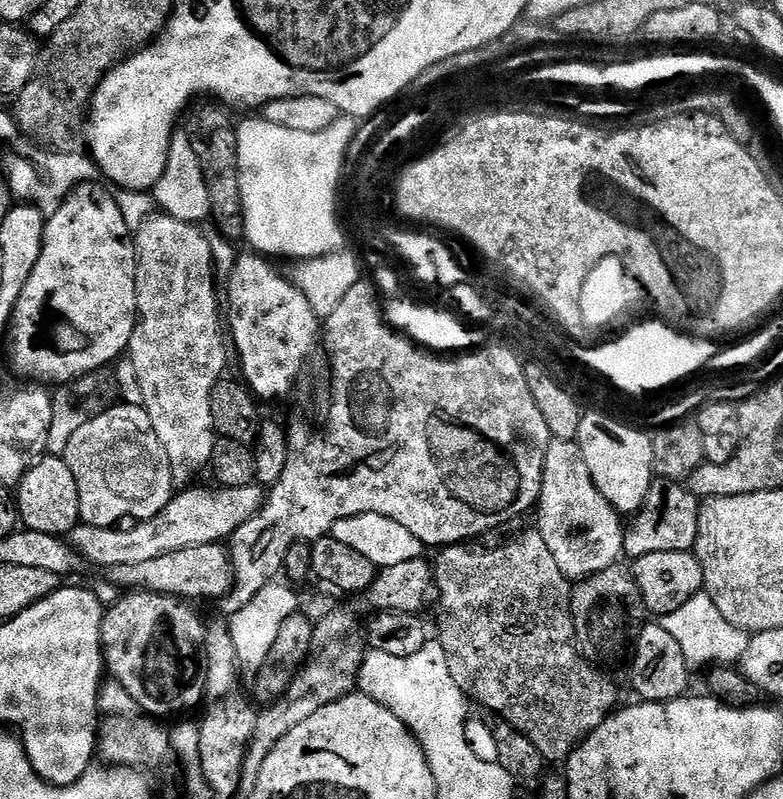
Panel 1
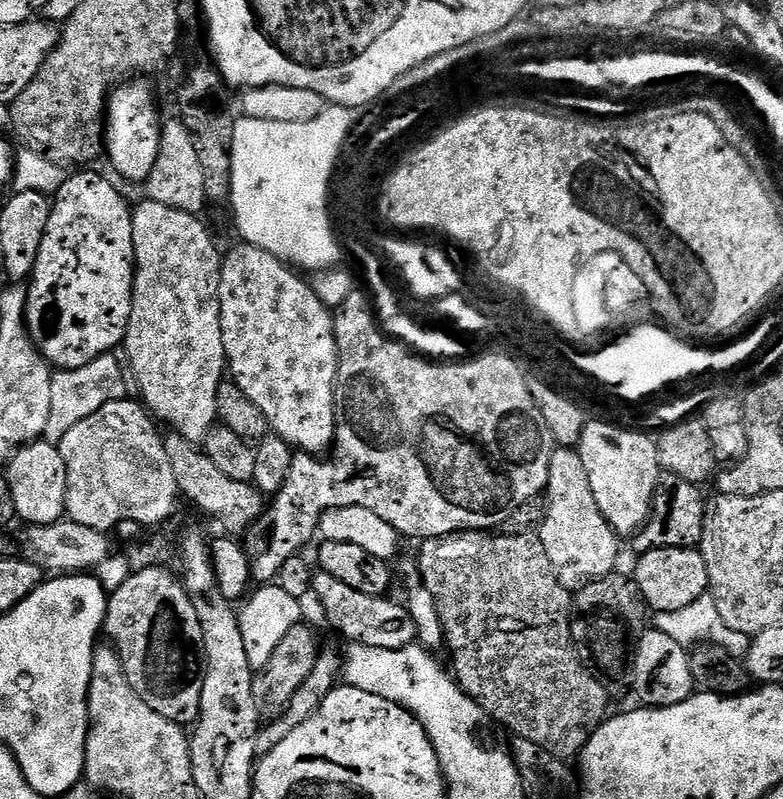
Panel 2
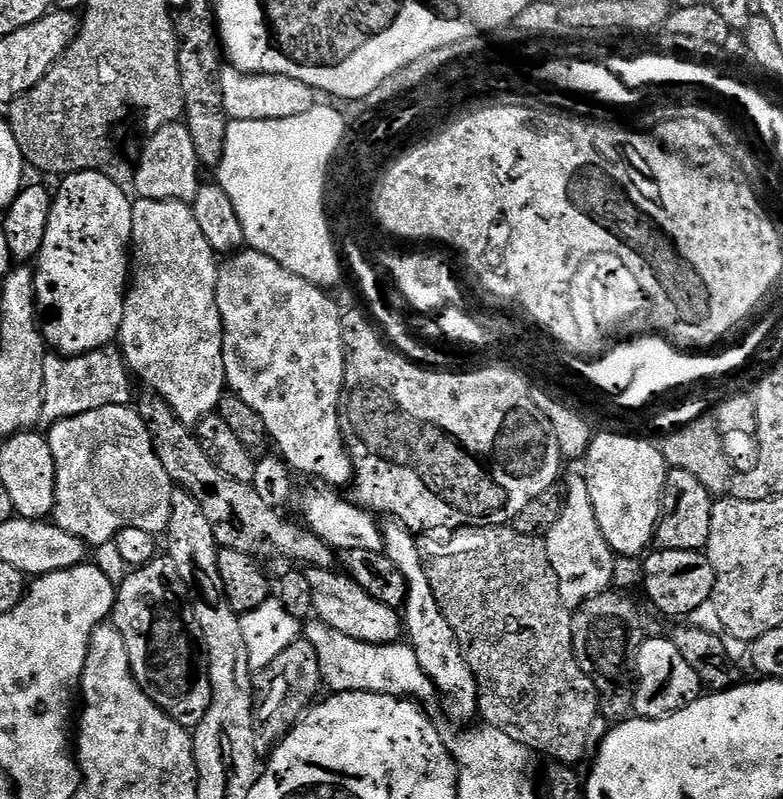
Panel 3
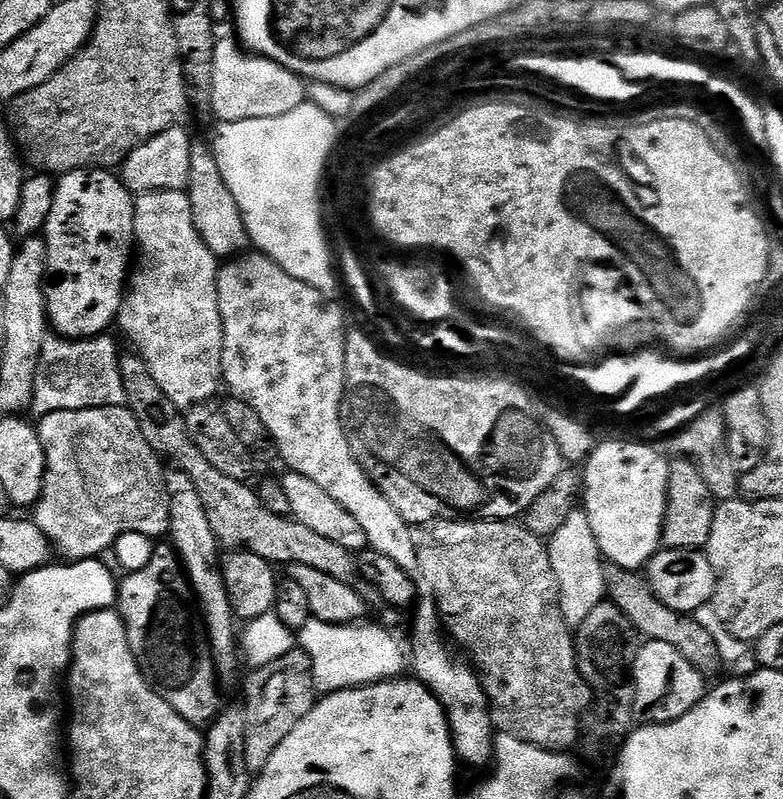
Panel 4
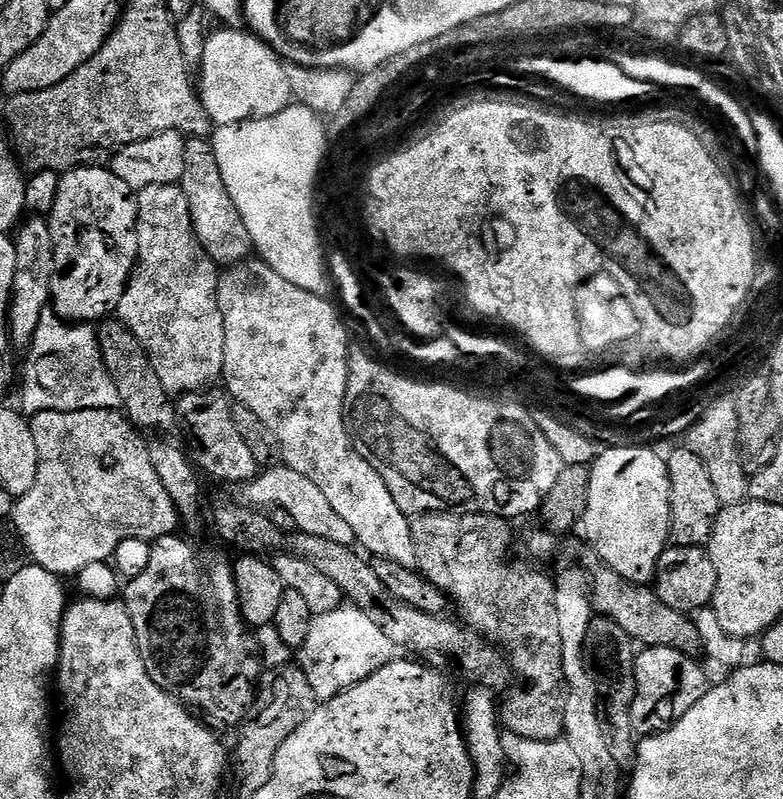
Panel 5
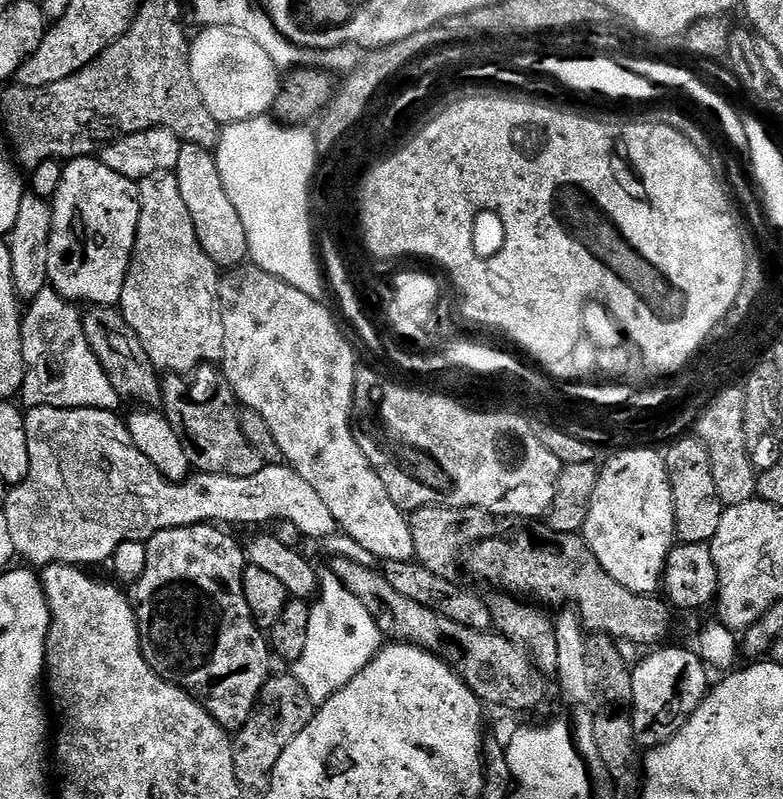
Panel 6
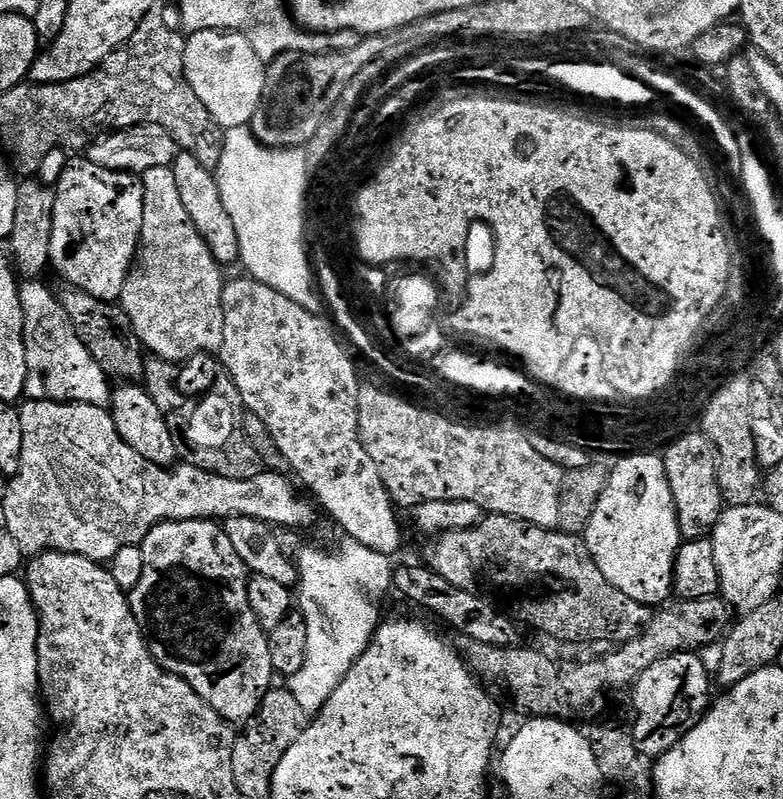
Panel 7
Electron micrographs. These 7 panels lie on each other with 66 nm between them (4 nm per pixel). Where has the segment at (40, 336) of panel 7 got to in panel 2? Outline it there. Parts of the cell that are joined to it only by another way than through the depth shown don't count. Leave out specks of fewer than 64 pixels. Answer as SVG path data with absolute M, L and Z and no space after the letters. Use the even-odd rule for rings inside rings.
M109 354L94 358L94 362L86 362L86 366L77 368L62 368L52 373L50 418L47 419L43 439L50 444L59 445L73 426L78 426L82 418L90 418L90 414L98 414L102 406L115 400L125 399L129 395L126 379L126 368L116 361L115 355Z

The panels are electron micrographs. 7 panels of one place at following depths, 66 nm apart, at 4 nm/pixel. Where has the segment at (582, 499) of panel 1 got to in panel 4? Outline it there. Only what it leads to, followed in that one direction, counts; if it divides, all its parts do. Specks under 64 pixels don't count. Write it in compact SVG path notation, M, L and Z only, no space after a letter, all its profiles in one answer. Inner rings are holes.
M583 510L572 512L556 533L547 541L550 554L550 566L554 566L554 578L558 578L560 591L560 609L564 621L575 626L587 616L594 606L605 603L608 583L604 569L606 561L600 555L598 538L594 538L594 530L590 530L590 518Z

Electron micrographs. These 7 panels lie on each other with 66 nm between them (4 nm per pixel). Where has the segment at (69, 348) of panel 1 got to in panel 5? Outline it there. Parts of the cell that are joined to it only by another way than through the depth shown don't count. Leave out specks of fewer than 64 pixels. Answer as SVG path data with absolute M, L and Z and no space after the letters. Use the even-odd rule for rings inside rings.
M92 167L73 168L60 176L57 200L50 213L54 238L54 274L50 304L62 319L69 322L100 322L111 317L119 309L138 254L137 193L126 186L126 182L122 182L122 178L118 178L111 167Z

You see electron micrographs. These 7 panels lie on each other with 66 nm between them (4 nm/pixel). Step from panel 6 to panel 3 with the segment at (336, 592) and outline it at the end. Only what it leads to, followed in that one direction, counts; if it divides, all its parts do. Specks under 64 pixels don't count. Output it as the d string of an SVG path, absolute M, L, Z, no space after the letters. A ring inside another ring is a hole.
M313 621L312 628L306 632L306 639L315 648L318 654L319 668L323 683L332 688L331 691L337 692L377 692L387 696L402 696L411 698L421 705L428 706L433 699L437 699L436 687L430 682L430 678L422 666L418 666L418 658L414 650L407 642L397 642L394 644L367 644L361 640L349 638L346 634L341 634L320 621Z

